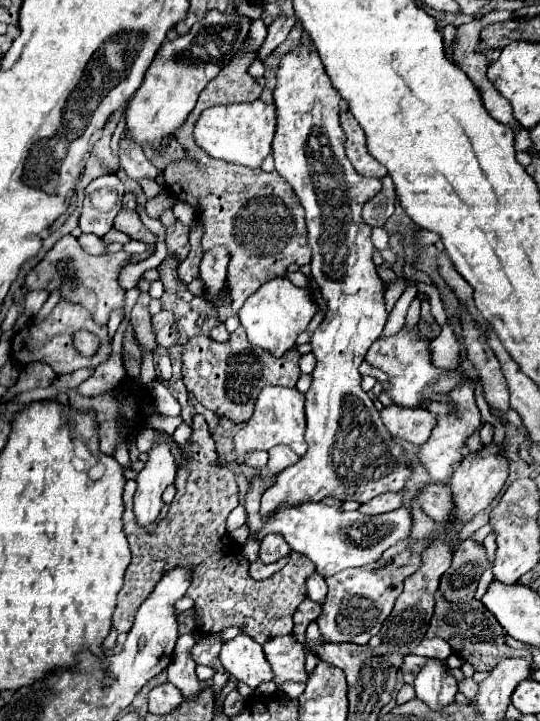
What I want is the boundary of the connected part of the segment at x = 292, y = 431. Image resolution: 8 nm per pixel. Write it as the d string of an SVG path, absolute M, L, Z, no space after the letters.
M265 387L259 393L255 413L253 417L243 425L243 429L235 435L233 445L235 445L235 461L243 463L245 453L259 449L259 451L269 451L275 445L287 445L291 451L295 451L299 457L305 455L307 443L305 443L305 395L299 393L297 389L289 387Z

